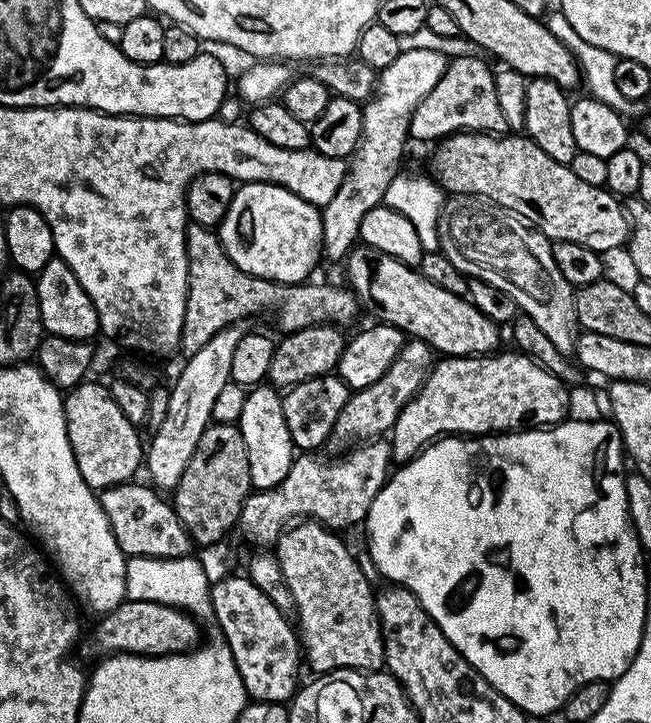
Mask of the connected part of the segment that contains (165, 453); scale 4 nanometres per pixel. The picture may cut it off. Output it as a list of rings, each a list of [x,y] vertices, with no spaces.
[[[241,322],[231,324],[229,328],[224,328],[218,334],[214,334],[214,338],[210,338],[210,342],[206,342],[206,346],[202,346],[202,350],[191,353],[185,359],[188,361],[185,362],[184,369],[177,374],[176,381],[170,384],[170,402],[166,406],[166,418],[162,418],[162,426],[154,429],[151,433],[153,435],[152,441],[147,441],[146,444],[146,472],[148,468],[149,476],[147,479],[157,489],[165,490],[164,488],[168,488],[168,490],[175,490],[178,486],[178,482],[182,478],[182,474],[186,470],[186,466],[190,462],[202,434],[208,429],[209,424],[213,423],[214,402],[217,400],[222,386],[229,384],[232,378],[230,374],[230,358],[234,354],[235,348],[237,348],[238,342],[242,342],[242,338],[248,331],[250,331],[249,325]]]

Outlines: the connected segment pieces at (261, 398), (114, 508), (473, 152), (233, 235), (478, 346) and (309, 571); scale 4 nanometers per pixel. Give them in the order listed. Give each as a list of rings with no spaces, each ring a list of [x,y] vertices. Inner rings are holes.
[[[256,386],[248,392],[246,406],[238,421],[242,442],[246,442],[246,458],[250,458],[250,478],[253,489],[273,488],[290,474],[294,445],[290,430],[286,430],[286,414],[281,393],[271,386]]]
[[[136,483],[115,484],[103,489],[98,496],[102,510],[110,522],[110,530],[125,557],[145,556],[177,560],[189,555],[194,545],[187,530],[182,526],[175,507],[169,501],[167,504],[155,487],[147,483]]]
[[[458,132],[455,136],[443,137],[435,148],[430,172],[445,193],[493,200],[498,206],[528,221],[533,228],[539,228],[551,241],[578,242],[578,246],[586,246],[601,254],[609,254],[615,248],[623,249],[627,245],[630,221],[625,205],[607,188],[582,182],[582,178],[575,176],[572,167],[562,162],[554,162],[554,158],[550,158],[550,154],[542,151],[527,135]]]
[[[244,182],[236,189],[218,235],[234,266],[246,270],[246,274],[276,280],[280,284],[302,284],[311,277],[308,275],[315,270],[316,263],[322,260],[324,239],[320,213],[321,209],[317,205],[298,198],[298,194],[286,190],[279,182]]]
[[[367,246],[353,247],[346,257],[347,264],[347,283],[361,305],[372,303],[383,323],[426,342],[433,353],[483,356],[495,353],[501,347],[501,329],[489,316],[474,307],[471,300],[450,294],[450,290],[442,290],[442,286],[434,286],[434,282],[430,282],[430,278],[423,276],[413,265],[398,262],[398,258],[381,256],[376,249]]]
[[[308,518],[285,528],[274,545],[275,558],[292,595],[302,656],[307,667],[309,664],[316,674],[341,670],[378,672],[385,667],[384,635],[380,629],[380,618],[376,614],[374,588],[372,592],[367,574],[360,569],[360,564],[352,557],[351,550],[336,536],[339,535],[333,529]]]

